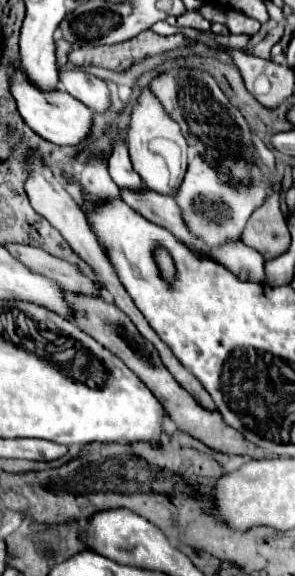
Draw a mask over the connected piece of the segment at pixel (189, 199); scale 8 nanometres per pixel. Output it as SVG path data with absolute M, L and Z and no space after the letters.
M194 156L188 164L188 174L180 186L180 194L176 194L176 202L184 210L184 218L188 218L188 226L204 238L204 242L222 242L224 238L240 238L246 220L254 212L254 208L262 206L268 198L270 184L266 182L252 182L240 190L230 190L228 182L220 178L200 156Z

